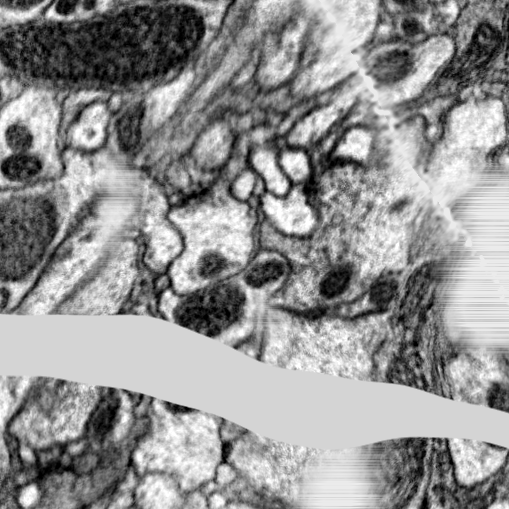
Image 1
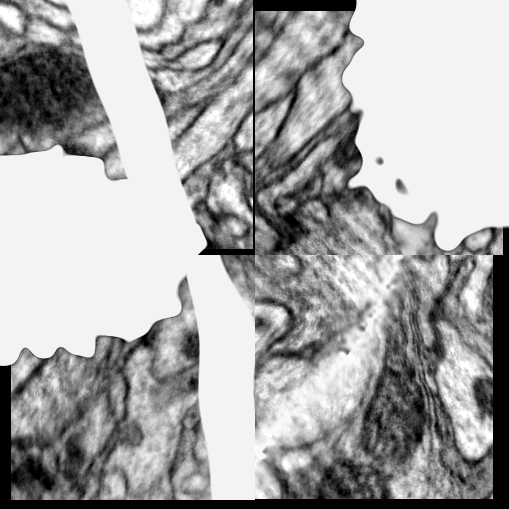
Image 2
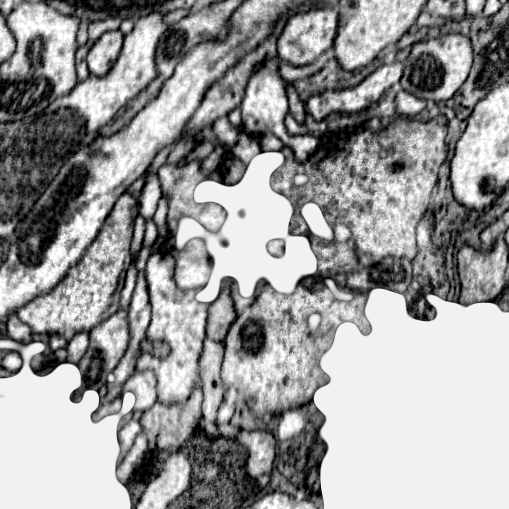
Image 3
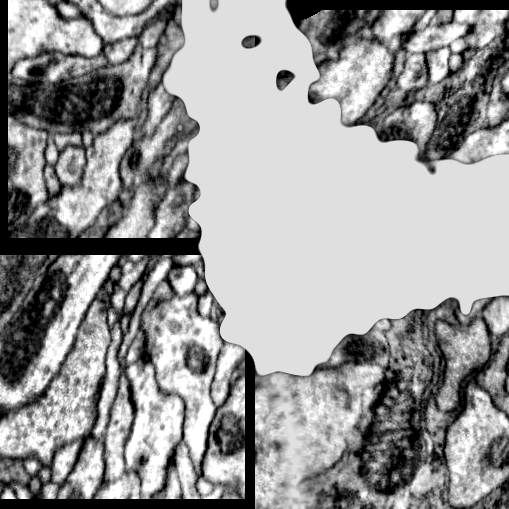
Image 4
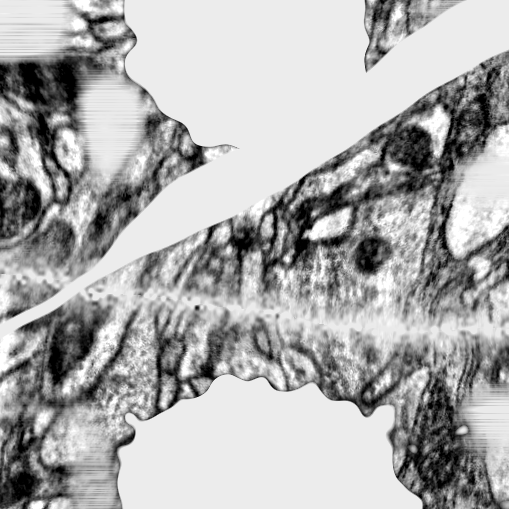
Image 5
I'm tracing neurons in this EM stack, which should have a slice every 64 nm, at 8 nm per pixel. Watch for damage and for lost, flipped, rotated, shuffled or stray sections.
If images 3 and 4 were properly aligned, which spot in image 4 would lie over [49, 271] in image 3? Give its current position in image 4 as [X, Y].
[29, 389]

